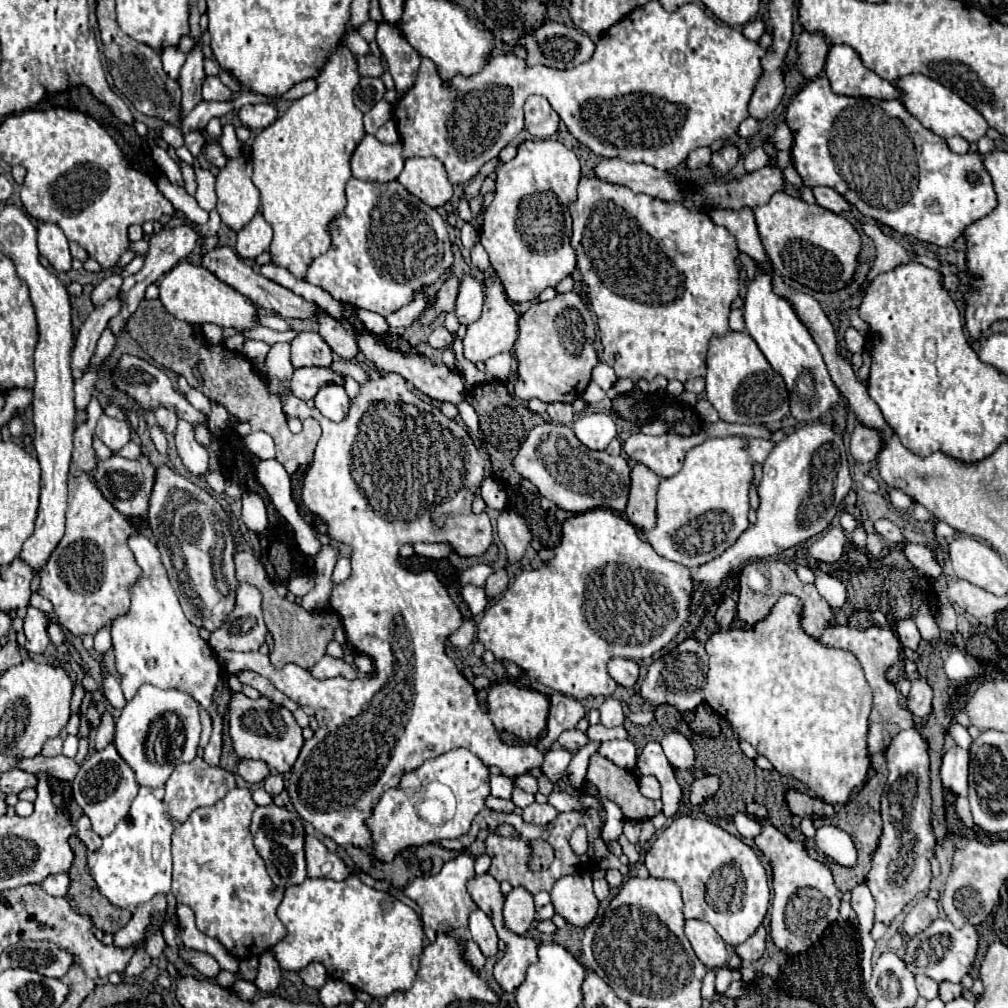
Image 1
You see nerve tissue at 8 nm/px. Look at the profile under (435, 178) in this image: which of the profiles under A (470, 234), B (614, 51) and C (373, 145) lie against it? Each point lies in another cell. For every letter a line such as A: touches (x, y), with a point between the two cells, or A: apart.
A: apart
B: touches (440, 162)
C: touches (401, 170)

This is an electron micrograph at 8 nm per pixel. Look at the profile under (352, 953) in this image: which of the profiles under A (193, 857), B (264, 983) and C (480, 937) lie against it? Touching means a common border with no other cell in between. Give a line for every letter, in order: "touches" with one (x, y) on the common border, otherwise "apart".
A: touches (280, 920)
B: touches (276, 959)
C: apart

